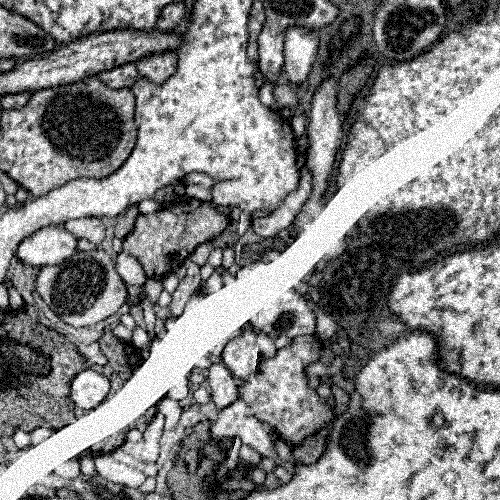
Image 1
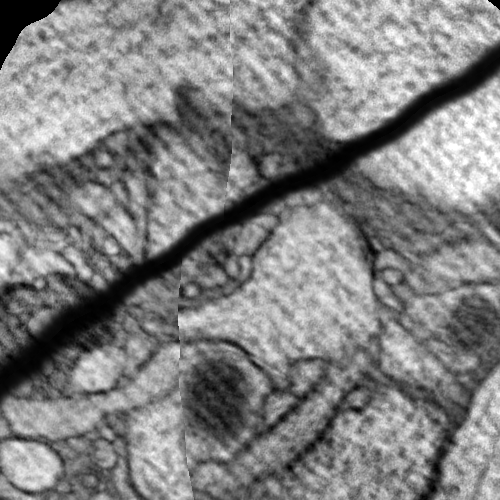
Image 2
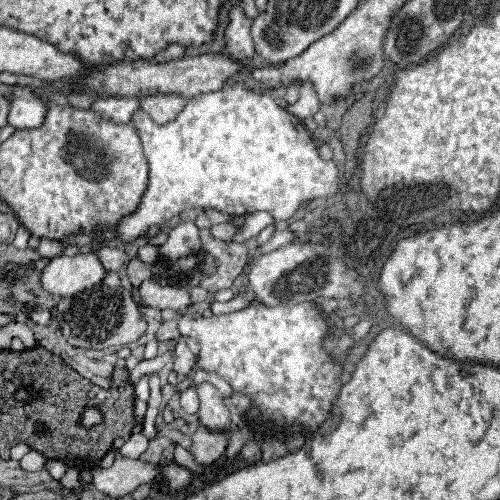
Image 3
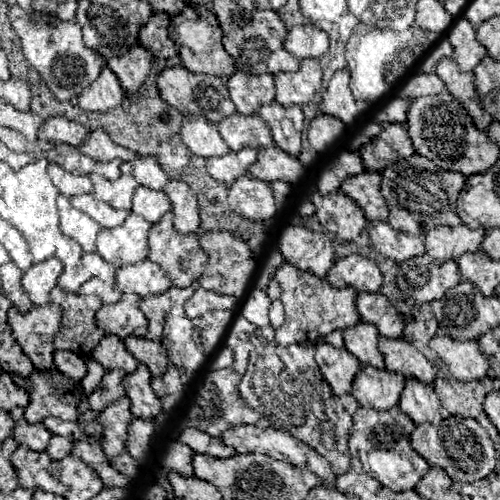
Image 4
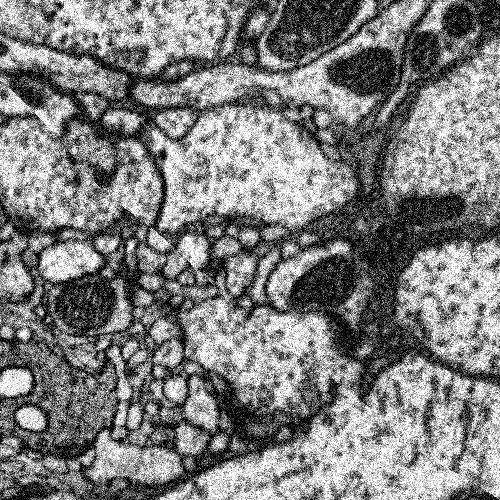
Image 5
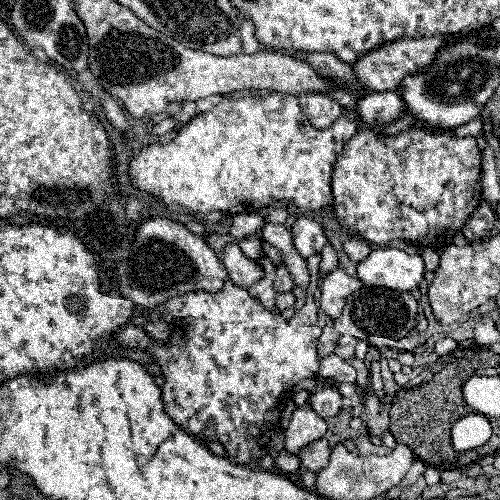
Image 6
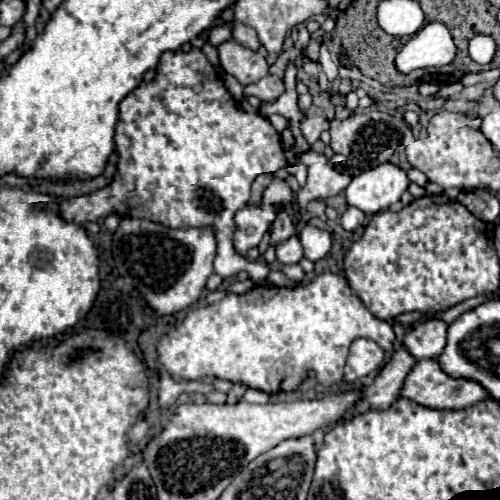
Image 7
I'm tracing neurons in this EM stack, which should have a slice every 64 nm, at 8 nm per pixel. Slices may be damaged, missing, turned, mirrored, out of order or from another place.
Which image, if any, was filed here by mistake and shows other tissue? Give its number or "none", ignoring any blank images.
4

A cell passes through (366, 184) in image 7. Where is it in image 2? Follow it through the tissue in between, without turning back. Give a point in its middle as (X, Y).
(96, 370)

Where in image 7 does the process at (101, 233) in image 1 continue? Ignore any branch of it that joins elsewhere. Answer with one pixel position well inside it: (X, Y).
(353, 217)

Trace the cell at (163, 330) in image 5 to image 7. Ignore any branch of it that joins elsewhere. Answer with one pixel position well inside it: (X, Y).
(312, 128)

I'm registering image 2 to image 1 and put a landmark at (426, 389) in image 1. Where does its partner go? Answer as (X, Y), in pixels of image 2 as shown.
(277, 50)

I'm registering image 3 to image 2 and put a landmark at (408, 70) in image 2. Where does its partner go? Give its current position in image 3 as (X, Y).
(484, 251)

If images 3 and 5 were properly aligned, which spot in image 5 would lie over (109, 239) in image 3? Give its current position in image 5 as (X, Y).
(96, 228)

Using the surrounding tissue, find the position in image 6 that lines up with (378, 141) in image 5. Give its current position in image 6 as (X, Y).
(117, 128)

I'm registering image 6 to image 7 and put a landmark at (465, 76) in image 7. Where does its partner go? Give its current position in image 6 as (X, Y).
(479, 352)

